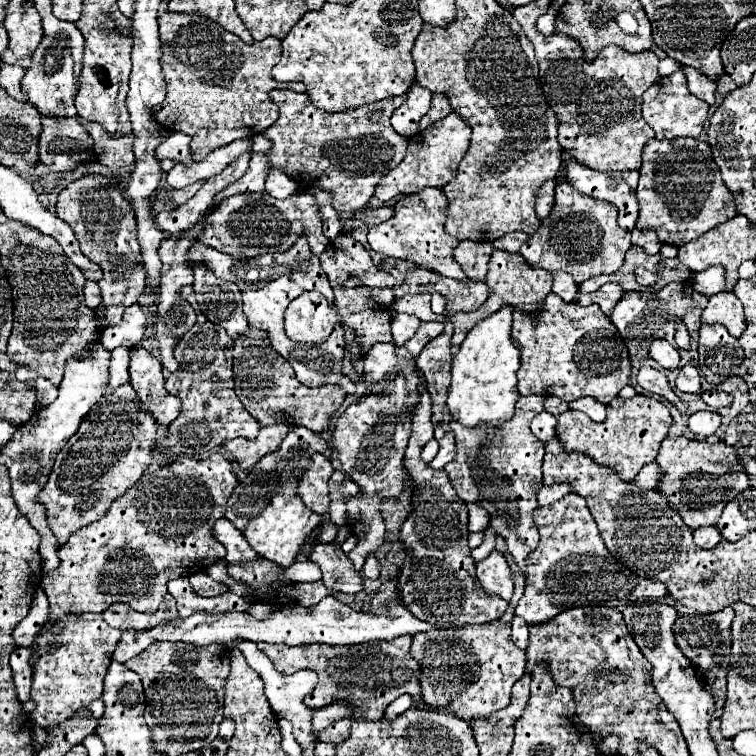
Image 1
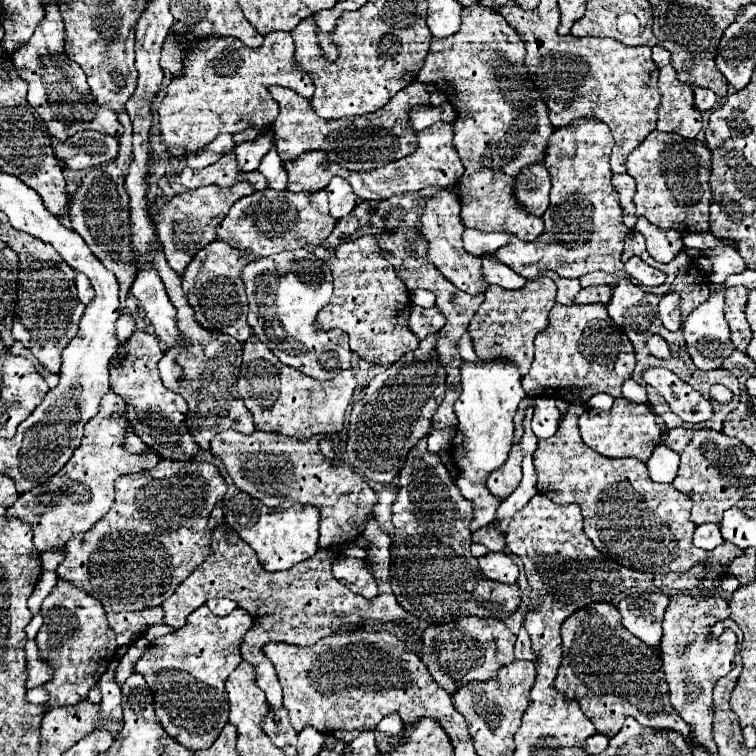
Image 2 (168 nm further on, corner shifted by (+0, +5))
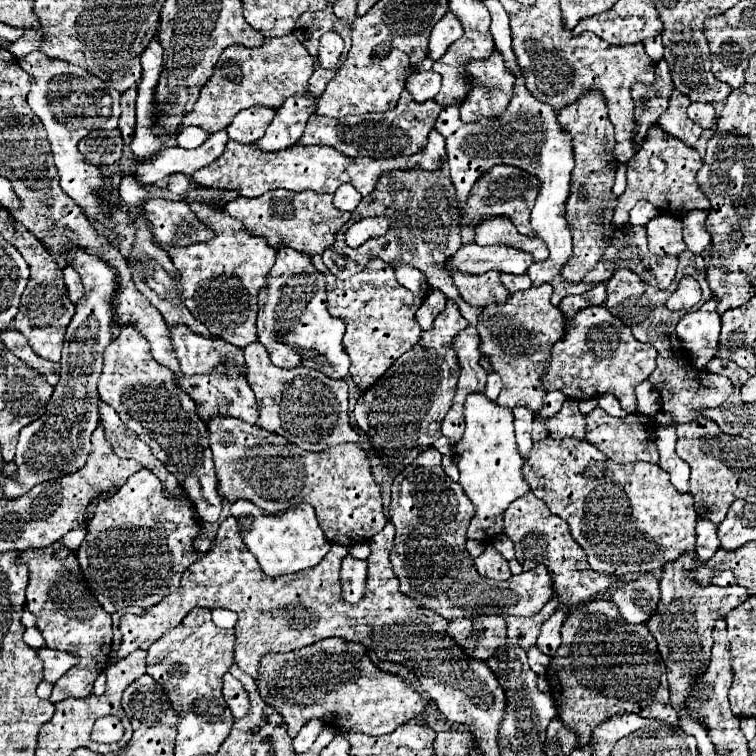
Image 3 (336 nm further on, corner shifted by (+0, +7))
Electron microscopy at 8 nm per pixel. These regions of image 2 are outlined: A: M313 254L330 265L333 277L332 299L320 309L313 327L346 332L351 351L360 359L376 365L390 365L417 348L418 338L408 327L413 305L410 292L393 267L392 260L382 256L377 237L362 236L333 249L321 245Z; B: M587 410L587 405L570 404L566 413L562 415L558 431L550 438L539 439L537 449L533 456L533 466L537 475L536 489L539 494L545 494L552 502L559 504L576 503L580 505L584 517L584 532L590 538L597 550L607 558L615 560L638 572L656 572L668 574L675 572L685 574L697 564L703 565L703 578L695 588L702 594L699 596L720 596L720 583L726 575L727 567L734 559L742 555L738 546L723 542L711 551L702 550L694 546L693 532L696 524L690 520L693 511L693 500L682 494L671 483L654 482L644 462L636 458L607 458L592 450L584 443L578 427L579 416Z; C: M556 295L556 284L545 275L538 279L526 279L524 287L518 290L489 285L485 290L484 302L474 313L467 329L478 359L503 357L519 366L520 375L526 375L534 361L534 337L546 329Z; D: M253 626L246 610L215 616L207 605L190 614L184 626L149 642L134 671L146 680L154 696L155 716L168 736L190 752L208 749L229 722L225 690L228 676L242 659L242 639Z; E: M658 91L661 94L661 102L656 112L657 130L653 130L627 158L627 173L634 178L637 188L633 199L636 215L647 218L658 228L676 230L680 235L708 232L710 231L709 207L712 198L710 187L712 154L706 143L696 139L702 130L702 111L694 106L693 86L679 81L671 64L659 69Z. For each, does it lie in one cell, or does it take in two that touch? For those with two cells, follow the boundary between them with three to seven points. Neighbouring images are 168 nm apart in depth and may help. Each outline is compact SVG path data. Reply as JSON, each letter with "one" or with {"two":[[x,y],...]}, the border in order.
{"A":"one","B":"one","C":"one","D":"one","E":{"two":[[657,130],[675,132],[680,136],[695,139]]}}

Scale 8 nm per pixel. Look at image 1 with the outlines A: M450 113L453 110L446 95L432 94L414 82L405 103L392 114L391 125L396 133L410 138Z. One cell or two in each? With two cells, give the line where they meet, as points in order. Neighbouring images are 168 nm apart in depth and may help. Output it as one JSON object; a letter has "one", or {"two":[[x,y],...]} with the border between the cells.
{"A":{"two":[[432,94],[429,109],[419,121],[421,129]]}}

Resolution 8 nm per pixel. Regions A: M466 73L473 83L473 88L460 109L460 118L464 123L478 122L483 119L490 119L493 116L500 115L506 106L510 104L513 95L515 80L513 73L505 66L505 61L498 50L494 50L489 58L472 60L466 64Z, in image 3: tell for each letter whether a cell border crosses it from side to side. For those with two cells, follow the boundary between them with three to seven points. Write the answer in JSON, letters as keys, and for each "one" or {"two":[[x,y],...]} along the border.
{"A":"one"}

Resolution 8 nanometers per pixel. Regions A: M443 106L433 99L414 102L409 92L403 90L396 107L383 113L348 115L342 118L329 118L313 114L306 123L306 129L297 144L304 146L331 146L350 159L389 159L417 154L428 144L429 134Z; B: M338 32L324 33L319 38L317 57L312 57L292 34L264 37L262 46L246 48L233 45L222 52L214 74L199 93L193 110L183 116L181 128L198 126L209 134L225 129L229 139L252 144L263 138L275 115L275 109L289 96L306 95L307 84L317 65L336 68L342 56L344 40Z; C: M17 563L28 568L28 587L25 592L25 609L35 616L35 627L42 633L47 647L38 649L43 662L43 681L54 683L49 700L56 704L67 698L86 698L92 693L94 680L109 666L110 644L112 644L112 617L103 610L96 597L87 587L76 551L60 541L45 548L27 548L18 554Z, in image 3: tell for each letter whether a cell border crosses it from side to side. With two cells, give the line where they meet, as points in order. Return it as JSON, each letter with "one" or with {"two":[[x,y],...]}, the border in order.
{"A":"one","B":{"two":[[274,109],[265,104],[254,104],[242,109],[225,129]]},"C":{"two":[[47,647],[71,651],[78,656],[78,662],[55,683]]}}

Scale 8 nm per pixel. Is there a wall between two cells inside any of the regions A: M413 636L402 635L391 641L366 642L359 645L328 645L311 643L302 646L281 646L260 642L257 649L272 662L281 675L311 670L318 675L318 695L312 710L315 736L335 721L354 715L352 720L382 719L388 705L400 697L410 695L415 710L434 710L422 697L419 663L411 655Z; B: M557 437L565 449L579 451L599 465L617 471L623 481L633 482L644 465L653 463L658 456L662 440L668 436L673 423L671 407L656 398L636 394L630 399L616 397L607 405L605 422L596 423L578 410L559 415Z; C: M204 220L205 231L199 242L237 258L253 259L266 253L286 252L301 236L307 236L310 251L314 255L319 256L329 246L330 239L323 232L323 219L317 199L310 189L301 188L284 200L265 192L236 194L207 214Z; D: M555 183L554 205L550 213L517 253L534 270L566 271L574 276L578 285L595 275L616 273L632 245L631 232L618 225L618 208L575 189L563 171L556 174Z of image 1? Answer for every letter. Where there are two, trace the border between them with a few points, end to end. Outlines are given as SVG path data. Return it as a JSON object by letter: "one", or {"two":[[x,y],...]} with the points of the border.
{"A":{"two":[[312,710],[333,703],[345,703],[350,708],[350,715]]},"B":"one","C":"one","D":"one"}

